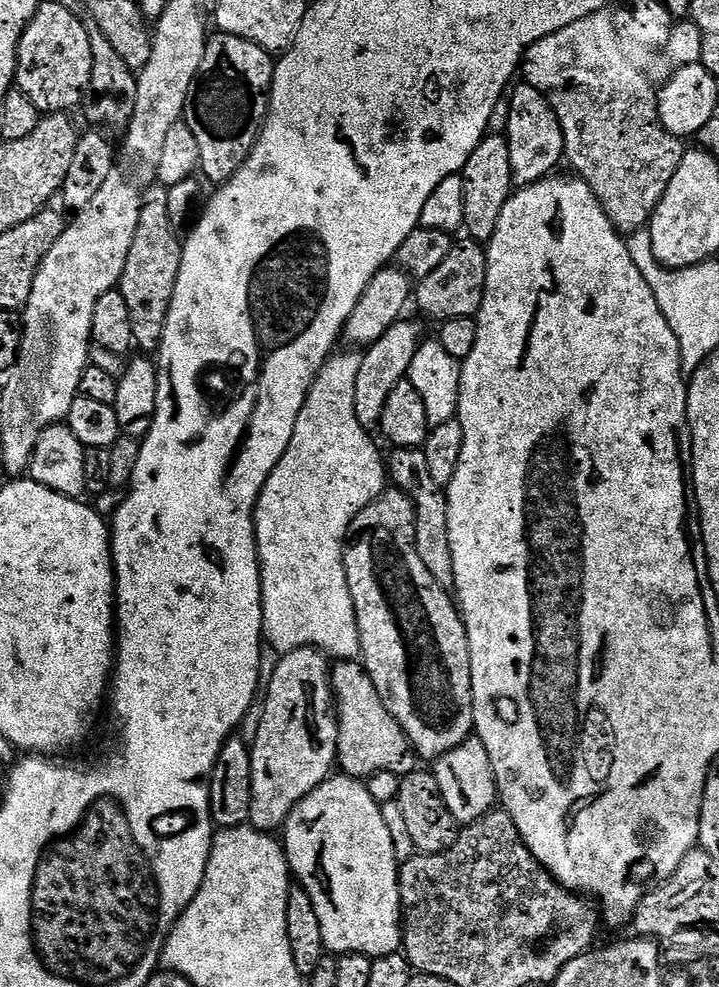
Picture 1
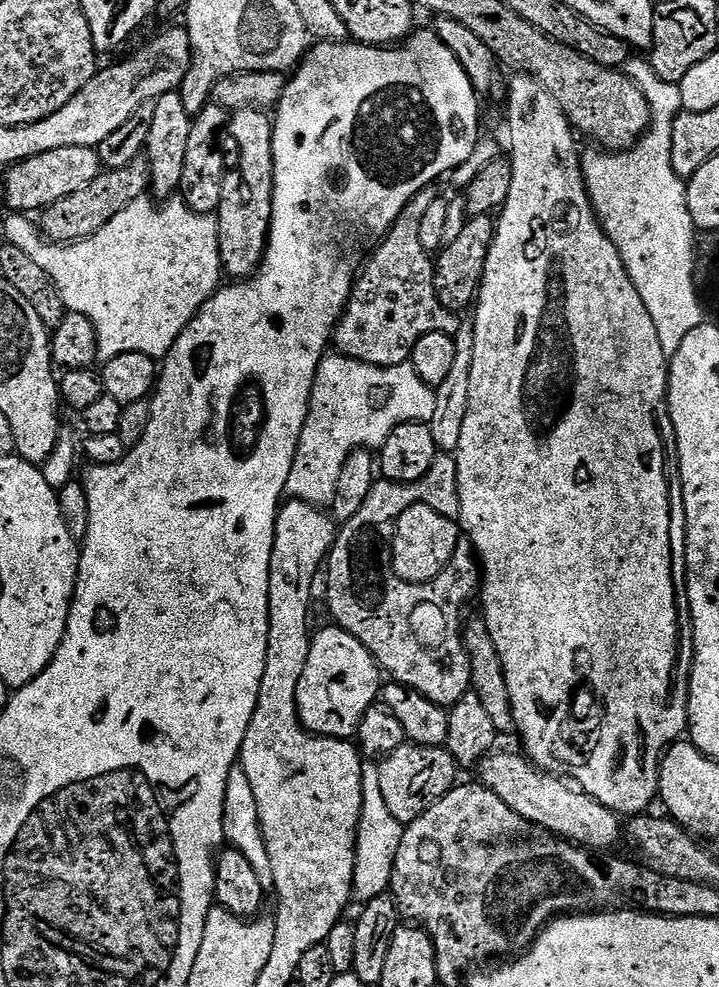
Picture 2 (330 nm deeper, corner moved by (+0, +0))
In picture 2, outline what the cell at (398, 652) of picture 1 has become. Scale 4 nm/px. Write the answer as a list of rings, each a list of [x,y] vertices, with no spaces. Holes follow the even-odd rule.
[[[452,454],[437,455],[435,462],[430,466],[430,470],[426,475],[416,480],[412,484],[393,484],[390,480],[383,478],[377,479],[372,485],[370,494],[366,498],[366,502],[358,510],[358,514],[354,514],[349,520],[343,521],[342,527],[336,533],[336,540],[332,544],[332,551],[328,553],[326,561],[326,576],[328,572],[328,608],[332,611],[332,616],[339,627],[345,628],[350,634],[354,634],[354,638],[358,638],[358,642],[362,642],[362,646],[366,646],[366,650],[370,650],[370,654],[380,665],[385,673],[388,672],[393,681],[397,684],[404,684],[408,688],[418,690],[418,694],[422,694],[426,698],[430,698],[430,702],[441,704],[446,709],[451,709],[452,705],[470,691],[472,686],[472,675],[470,674],[470,658],[464,649],[464,634],[462,631],[462,617],[464,612],[464,596],[460,593],[460,588],[456,585],[456,580],[451,574],[440,576],[438,582],[428,584],[411,584],[398,578],[392,568],[392,537],[395,534],[396,520],[407,507],[414,506],[416,503],[424,503],[426,506],[433,507],[439,514],[445,515],[446,518],[456,520],[460,515],[460,503],[458,502],[458,466],[456,465],[456,457]]]

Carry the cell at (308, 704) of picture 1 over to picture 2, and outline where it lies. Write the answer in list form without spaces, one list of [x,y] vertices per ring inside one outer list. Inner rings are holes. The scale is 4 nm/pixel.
[[[339,626],[331,627],[324,628],[312,636],[310,654],[306,658],[306,670],[302,670],[302,678],[298,682],[294,710],[300,715],[300,724],[304,731],[312,733],[313,736],[348,740],[355,737],[366,710],[377,703],[382,687],[382,669],[370,654],[370,650],[366,650],[366,646],[362,646],[362,642],[354,638],[354,634]]]

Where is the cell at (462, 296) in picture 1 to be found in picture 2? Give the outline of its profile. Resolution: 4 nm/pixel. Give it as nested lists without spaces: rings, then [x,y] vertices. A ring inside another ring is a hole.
[[[435,187],[423,188],[398,214],[394,226],[389,230],[388,235],[375,245],[376,253],[367,257],[362,271],[356,277],[356,284],[352,287],[352,297],[348,299],[348,304],[340,316],[340,321],[336,323],[334,333],[334,344],[336,344],[343,355],[351,360],[360,360],[364,364],[373,364],[379,368],[389,368],[399,364],[407,364],[412,359],[414,346],[418,346],[418,338],[426,334],[441,332],[442,334],[456,335],[462,323],[461,317],[455,312],[446,310],[442,302],[438,302],[438,294],[434,286],[433,257],[422,246],[421,223],[422,217],[426,215],[426,209],[438,199],[438,192]]]

